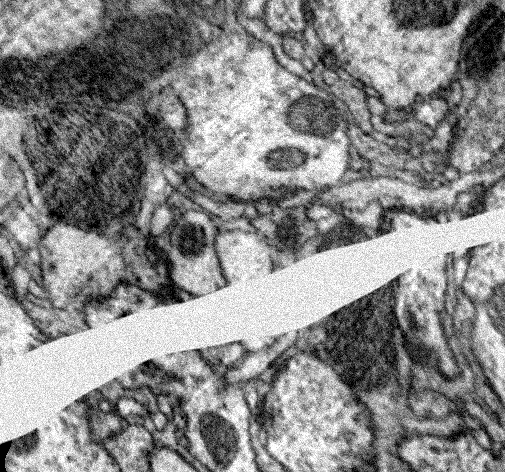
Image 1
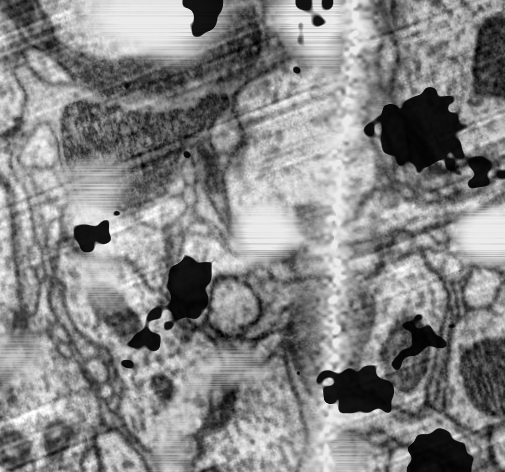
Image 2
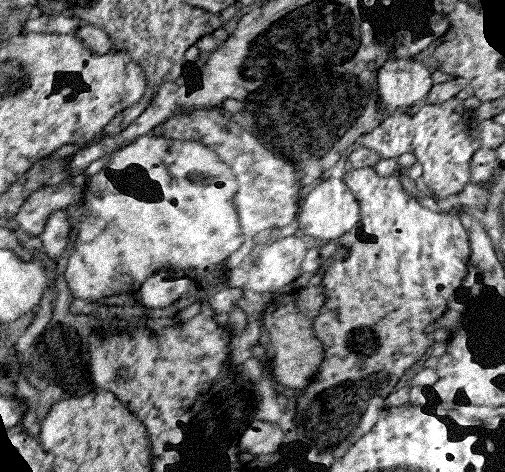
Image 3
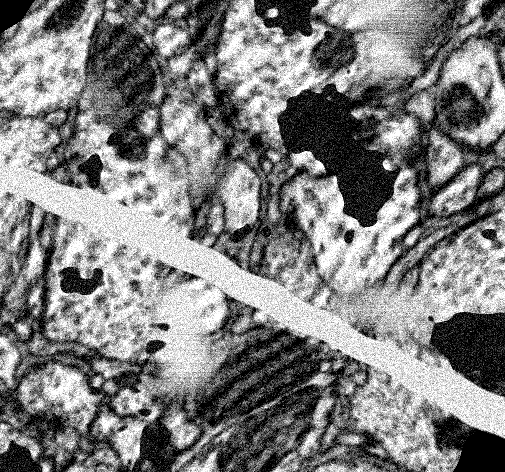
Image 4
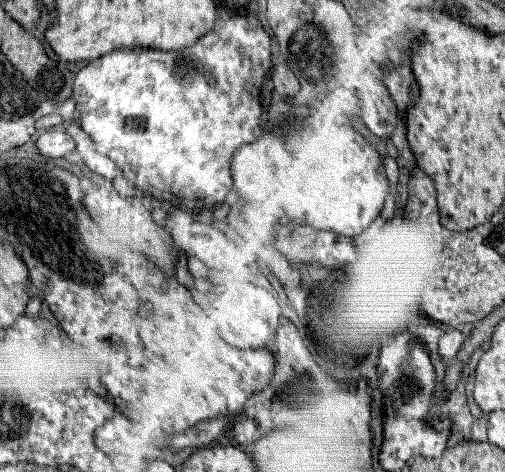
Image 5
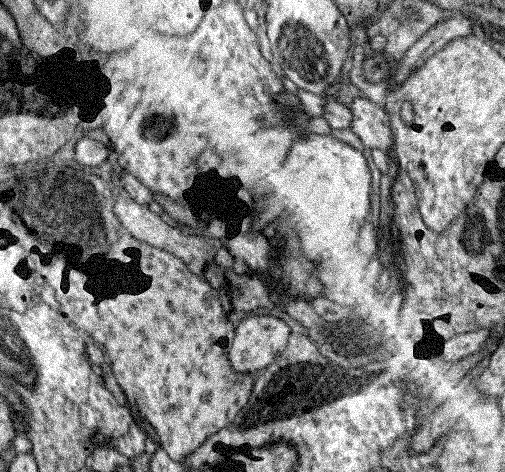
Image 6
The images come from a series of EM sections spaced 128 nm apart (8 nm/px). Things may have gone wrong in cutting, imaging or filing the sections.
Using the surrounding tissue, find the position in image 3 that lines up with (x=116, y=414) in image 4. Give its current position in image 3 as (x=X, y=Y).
(x=421, y=123)

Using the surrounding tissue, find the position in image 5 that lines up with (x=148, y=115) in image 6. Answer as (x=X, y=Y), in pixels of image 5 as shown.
(x=136, y=114)

